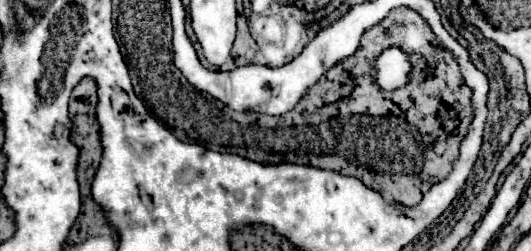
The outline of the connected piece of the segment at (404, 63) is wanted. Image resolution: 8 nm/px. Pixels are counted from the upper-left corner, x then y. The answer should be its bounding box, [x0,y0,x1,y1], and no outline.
[377,46,411,92]

